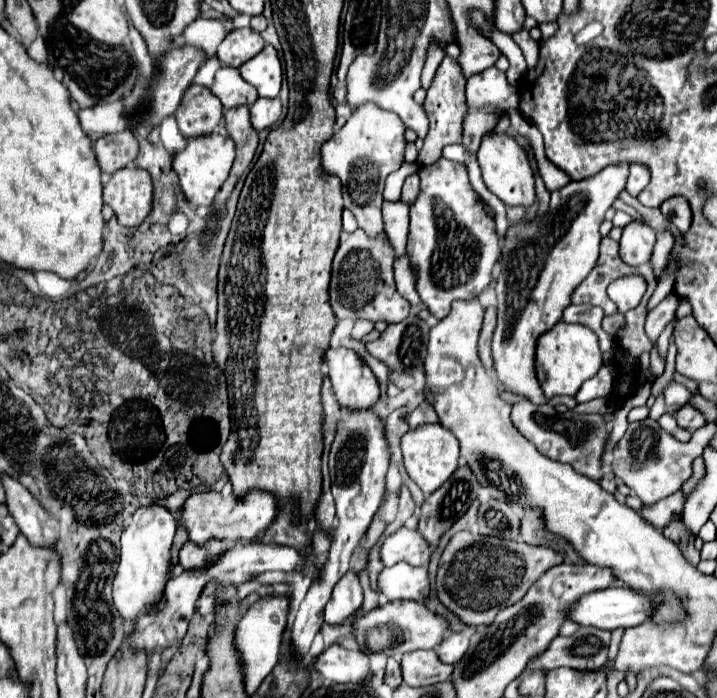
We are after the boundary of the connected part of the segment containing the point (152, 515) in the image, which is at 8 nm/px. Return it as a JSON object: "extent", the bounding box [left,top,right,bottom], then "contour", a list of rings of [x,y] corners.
{"extent":[114,504,176,622],"contour":[[[162,504],[136,508],[132,522],[122,532],[120,564],[114,578],[114,604],[126,622],[134,622],[140,614],[150,612],[162,598],[164,586],[170,580],[170,548],[176,534],[176,518]]]}

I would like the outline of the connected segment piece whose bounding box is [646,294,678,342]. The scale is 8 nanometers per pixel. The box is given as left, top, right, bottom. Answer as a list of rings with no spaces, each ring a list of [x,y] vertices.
[[[674,294],[666,296],[656,308],[652,308],[648,312],[648,318],[646,318],[646,336],[656,342],[660,332],[666,328],[666,324],[674,318],[676,314],[676,306],[678,306],[678,298]]]

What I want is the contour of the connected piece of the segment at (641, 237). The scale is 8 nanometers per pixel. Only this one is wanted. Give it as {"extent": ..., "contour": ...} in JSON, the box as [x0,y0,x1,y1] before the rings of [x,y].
{"extent":[620,222,656,266],"contour":[[[632,222],[624,228],[620,238],[620,258],[630,266],[640,266],[650,262],[656,244],[656,232],[642,222]]]}

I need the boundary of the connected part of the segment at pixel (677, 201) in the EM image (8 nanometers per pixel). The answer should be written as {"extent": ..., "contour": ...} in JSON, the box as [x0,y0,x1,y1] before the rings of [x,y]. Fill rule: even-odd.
{"extent":[660,196,692,232],"contour":[[[676,196],[676,198],[668,198],[662,206],[660,206],[662,214],[680,230],[680,232],[686,232],[690,228],[690,222],[692,222],[692,212],[690,212],[690,206],[684,198]]]}

